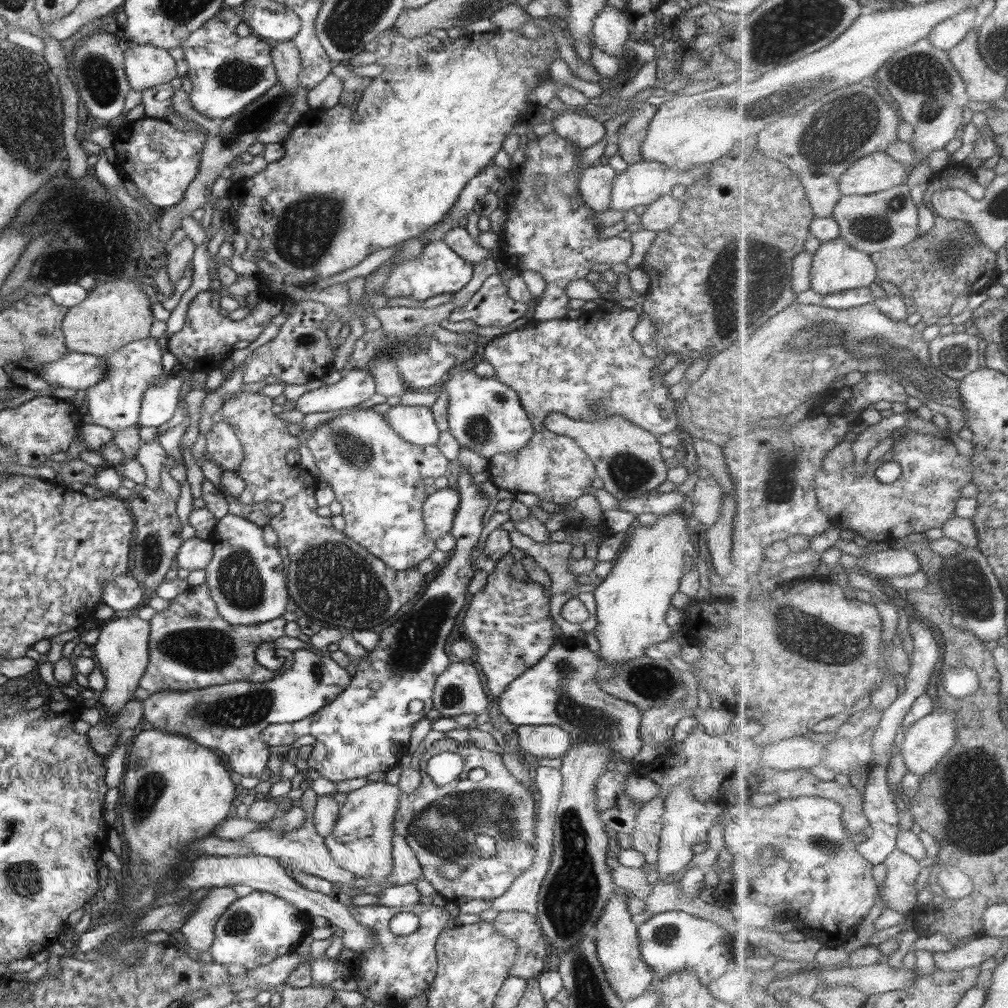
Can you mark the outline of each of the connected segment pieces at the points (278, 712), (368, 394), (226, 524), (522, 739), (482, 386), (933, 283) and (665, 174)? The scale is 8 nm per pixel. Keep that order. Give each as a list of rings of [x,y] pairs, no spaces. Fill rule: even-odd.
[[[300,648],[293,651],[293,658],[290,670],[263,683],[239,680],[186,692],[156,692],[142,702],[143,717],[156,730],[183,735],[207,749],[220,750],[242,777],[259,778],[270,754],[278,752],[278,747],[268,747],[259,739],[262,730],[269,724],[309,718],[316,710],[330,704],[351,681],[346,668],[330,656]]]
[[[352,369],[344,372],[341,380],[305,392],[293,402],[294,409],[310,414],[311,412],[330,412],[330,410],[353,410],[358,404],[372,398],[376,392],[374,375],[365,369]]]
[[[227,512],[224,517],[218,519],[210,542],[213,545],[213,558],[208,567],[204,569],[204,573],[206,574],[206,586],[210,588],[210,596],[214,599],[220,616],[230,624],[243,626],[270,622],[283,616],[289,597],[287,579],[283,574],[284,558],[280,556],[278,549],[266,544],[263,538],[263,528]]]
[[[517,726],[520,746],[537,760],[543,758],[562,758],[572,746],[569,732],[560,726]]]
[[[455,369],[442,392],[448,397],[448,431],[458,440],[460,447],[470,448],[484,458],[518,452],[535,434],[518,393],[494,376],[486,378],[478,376],[472,369]]]
[[[940,214],[937,215],[936,226],[928,234],[918,237],[916,241],[904,248],[886,249],[874,253],[873,259],[879,268],[879,278],[895,283],[907,299],[915,301],[919,308],[918,312],[923,315],[922,321],[930,326],[934,326],[942,318],[946,318],[952,312],[952,308],[960,296],[972,296],[985,292],[1002,276],[1002,271],[998,266],[998,251],[994,251],[984,243],[984,239],[978,235],[976,227],[968,221],[948,219]]]
[[[636,162],[630,164],[626,170],[616,175],[614,184],[612,185],[612,195],[610,195],[610,210],[632,210],[636,206],[647,206],[652,204],[654,200],[670,195],[676,184],[682,184],[685,187],[694,183],[696,179],[702,176],[708,176],[712,164],[693,167],[691,170],[684,172],[673,172],[667,170],[665,165],[656,162]]]

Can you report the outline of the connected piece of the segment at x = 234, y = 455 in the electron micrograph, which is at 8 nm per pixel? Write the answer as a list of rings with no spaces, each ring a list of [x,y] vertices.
[[[226,421],[214,423],[205,437],[207,452],[214,458],[214,462],[224,471],[238,472],[238,467],[244,459],[244,450],[242,450],[242,444],[234,432],[234,427]]]

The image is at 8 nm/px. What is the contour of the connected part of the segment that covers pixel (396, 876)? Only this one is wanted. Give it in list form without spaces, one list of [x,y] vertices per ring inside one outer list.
[[[394,834],[392,836],[393,871],[386,877],[387,885],[404,886],[422,879],[423,870],[408,842]]]

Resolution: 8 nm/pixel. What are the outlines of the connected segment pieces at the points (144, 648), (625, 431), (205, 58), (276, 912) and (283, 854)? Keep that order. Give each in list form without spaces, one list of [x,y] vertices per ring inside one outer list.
[[[138,616],[110,618],[110,622],[102,626],[98,642],[90,647],[105,678],[104,692],[95,700],[99,701],[103,715],[99,729],[107,729],[110,719],[114,719],[124,705],[134,699],[134,692],[139,687],[150,658],[149,633],[149,622]]]
[[[550,412],[543,424],[551,432],[576,441],[594,463],[597,476],[604,482],[603,490],[614,495],[618,501],[639,498],[667,480],[667,466],[660,455],[661,444],[657,437],[620,415],[586,422],[572,420],[560,412]]]
[[[224,6],[211,20],[188,34],[181,44],[184,60],[188,62],[187,76],[192,81],[188,99],[194,110],[206,118],[230,118],[279,82],[270,44],[254,34],[240,38],[236,27],[241,22],[243,20],[238,9]]]
[[[254,890],[236,899],[222,913],[214,927],[214,942],[210,954],[214,961],[224,966],[243,964],[247,970],[267,965],[274,959],[290,953],[300,939],[308,936],[312,918],[286,902],[284,898],[266,891]]]
[[[308,785],[302,794],[300,806],[306,811],[306,820],[298,830],[278,832],[278,830],[259,828],[240,837],[240,844],[244,844],[248,848],[248,852],[252,852],[252,855],[279,859],[279,863],[285,868],[294,868],[294,870],[304,872],[304,874],[314,874],[314,876],[320,876],[320,878],[335,884],[341,883],[342,885],[352,886],[355,874],[340,868],[338,861],[332,858],[330,849],[324,843],[324,837],[320,836],[315,828],[313,814],[318,797],[312,786]]]

